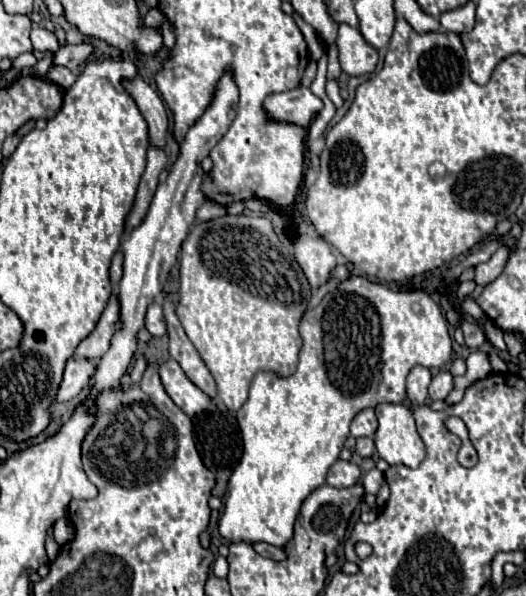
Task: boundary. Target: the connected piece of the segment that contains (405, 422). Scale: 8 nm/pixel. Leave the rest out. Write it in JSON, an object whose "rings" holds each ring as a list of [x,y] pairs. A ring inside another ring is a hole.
{"rings":[[[377,405],[375,415],[379,429],[375,433],[375,445],[379,457],[389,465],[419,467],[425,459],[425,445],[415,429],[415,419],[405,405]]]}

